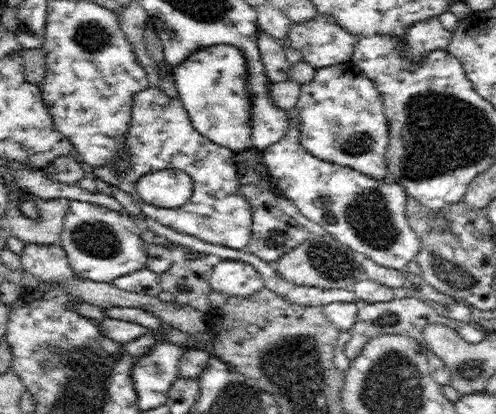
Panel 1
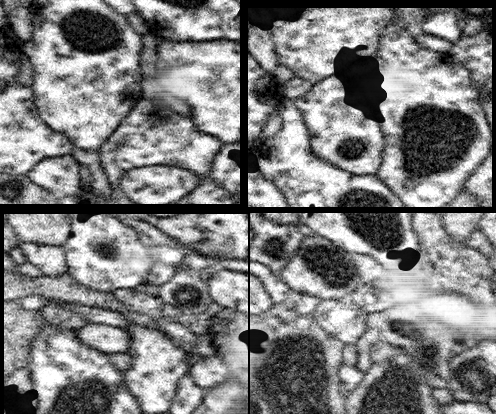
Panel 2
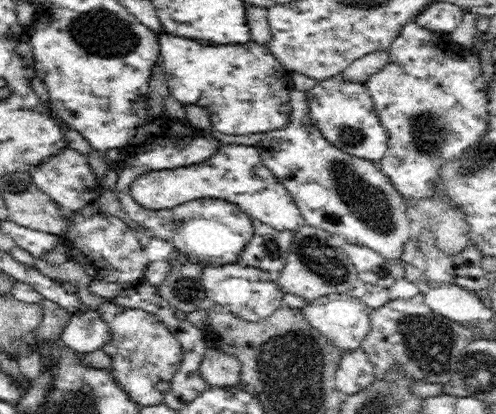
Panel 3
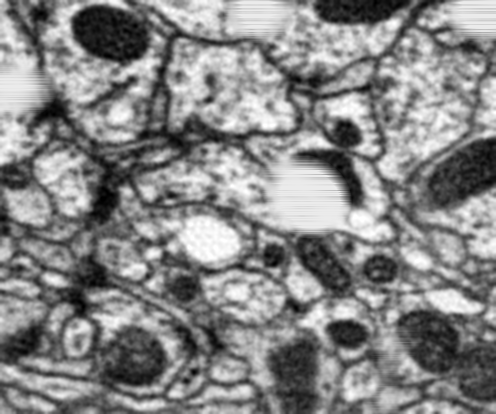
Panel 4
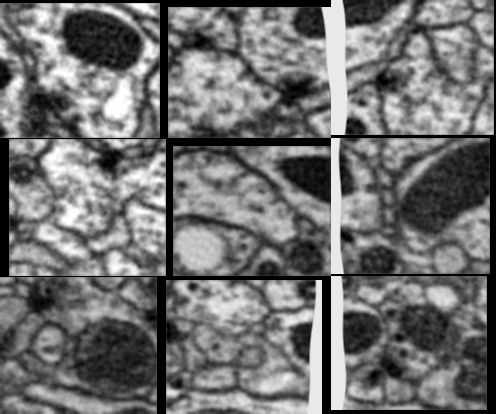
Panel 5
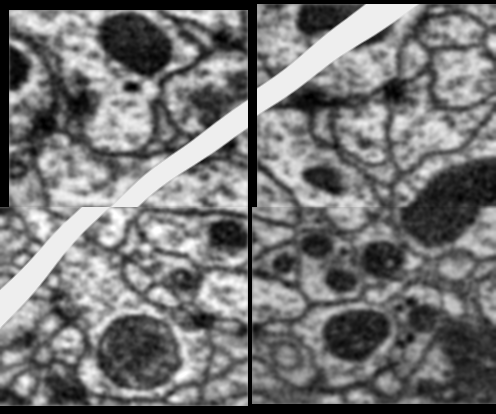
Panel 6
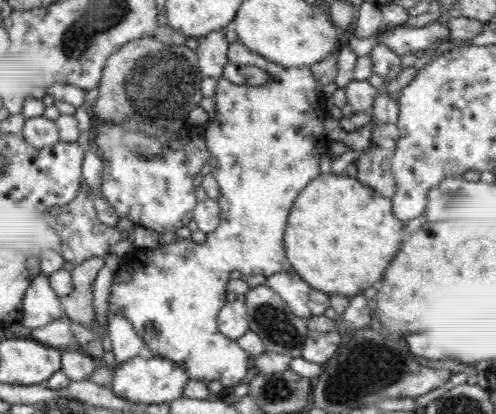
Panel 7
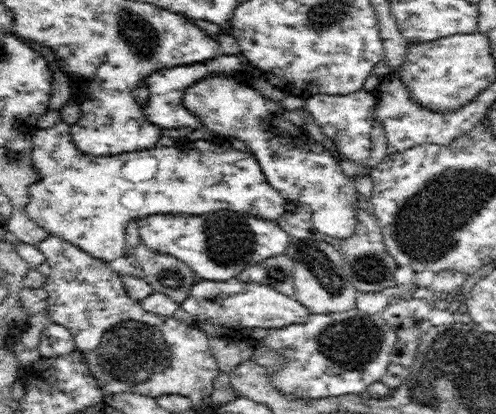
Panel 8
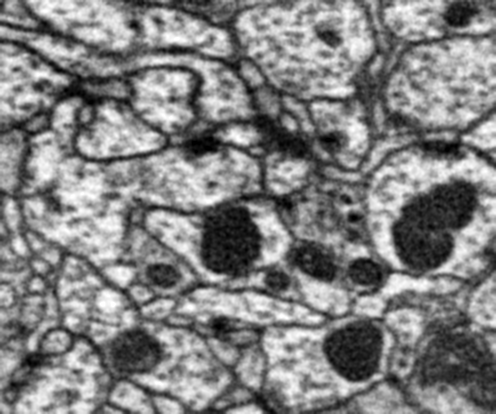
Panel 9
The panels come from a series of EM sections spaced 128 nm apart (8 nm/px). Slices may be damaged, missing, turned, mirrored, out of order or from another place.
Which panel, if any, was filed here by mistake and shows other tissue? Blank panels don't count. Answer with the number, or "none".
7

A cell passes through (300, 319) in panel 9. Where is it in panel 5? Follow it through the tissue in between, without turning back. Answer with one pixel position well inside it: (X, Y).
(230, 306)

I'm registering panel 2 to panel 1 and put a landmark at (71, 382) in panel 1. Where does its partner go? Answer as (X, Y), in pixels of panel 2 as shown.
(74, 388)

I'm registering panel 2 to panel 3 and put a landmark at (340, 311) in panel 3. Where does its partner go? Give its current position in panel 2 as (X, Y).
(341, 316)

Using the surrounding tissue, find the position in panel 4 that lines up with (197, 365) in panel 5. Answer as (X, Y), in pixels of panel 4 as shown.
(215, 361)

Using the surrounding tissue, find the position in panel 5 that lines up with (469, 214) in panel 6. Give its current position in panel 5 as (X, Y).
(464, 219)

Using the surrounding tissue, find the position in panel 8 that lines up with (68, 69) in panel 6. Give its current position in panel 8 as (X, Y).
(63, 65)

